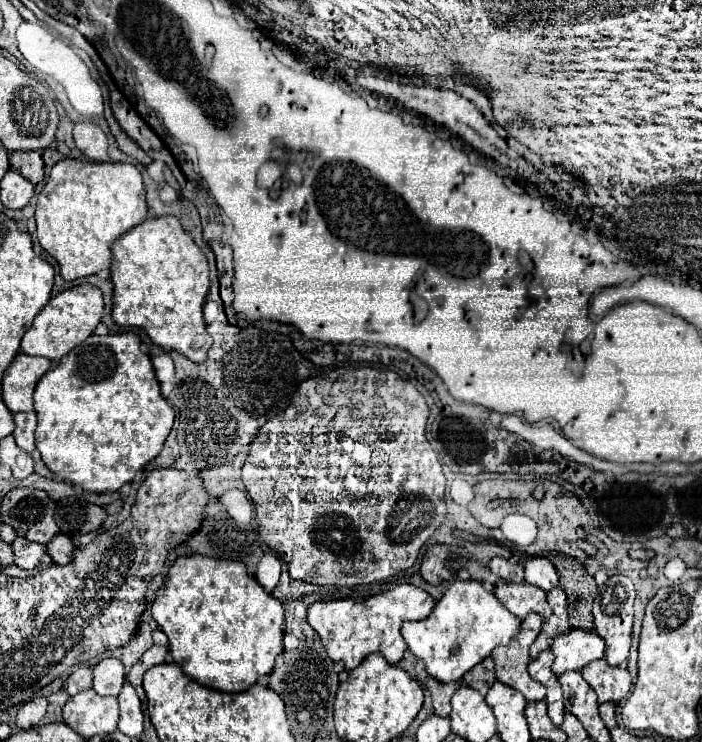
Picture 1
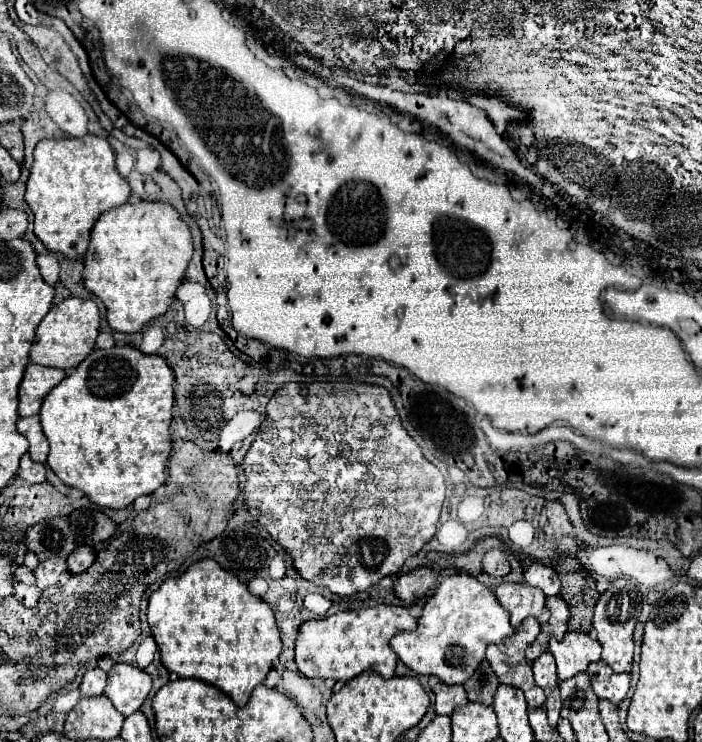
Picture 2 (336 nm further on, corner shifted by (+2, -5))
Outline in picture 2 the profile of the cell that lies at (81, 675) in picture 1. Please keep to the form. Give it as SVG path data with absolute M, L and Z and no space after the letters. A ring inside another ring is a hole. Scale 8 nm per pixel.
M91 669L91 671L87 671L85 677L83 677L83 681L81 681L81 685L79 685L81 697L103 695L105 683L107 683L107 673L103 669Z

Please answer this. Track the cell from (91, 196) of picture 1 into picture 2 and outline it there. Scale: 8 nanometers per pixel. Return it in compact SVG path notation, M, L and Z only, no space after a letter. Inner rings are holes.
M85 135L83 139L41 139L37 143L25 201L35 215L35 235L49 251L81 259L99 215L127 203L129 195L131 187L115 169L115 153L107 139Z

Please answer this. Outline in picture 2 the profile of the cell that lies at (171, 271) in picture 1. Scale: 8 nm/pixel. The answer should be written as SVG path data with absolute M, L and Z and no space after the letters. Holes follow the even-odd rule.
M137 201L137 203L125 203L121 207L115 207L111 211L105 211L91 229L89 247L83 259L83 285L87 291L91 291L95 297L99 297L107 307L107 321L113 331L121 333L137 333L147 325L151 319L163 315L175 297L177 285L185 277L185 269L189 265L189 259L193 255L193 241L191 231L187 223L179 217L175 207L169 203L159 201Z

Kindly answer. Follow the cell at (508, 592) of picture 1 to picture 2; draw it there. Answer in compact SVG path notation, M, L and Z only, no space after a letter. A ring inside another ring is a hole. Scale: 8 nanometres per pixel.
M501 583L495 589L495 597L501 603L501 607L511 613L511 625L515 629L523 623L523 619L539 619L547 613L543 591L525 583Z

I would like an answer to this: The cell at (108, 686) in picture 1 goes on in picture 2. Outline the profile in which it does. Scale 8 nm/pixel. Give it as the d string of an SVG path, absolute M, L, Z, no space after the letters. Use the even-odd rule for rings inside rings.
M117 663L109 671L105 695L125 717L139 711L151 691L151 677L127 663Z

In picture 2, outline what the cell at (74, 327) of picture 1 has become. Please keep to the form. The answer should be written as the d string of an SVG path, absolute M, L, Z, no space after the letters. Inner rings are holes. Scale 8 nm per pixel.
M67 297L59 305L53 305L35 331L31 361L63 371L75 369L95 347L95 339L99 335L99 319L99 309L91 299Z

